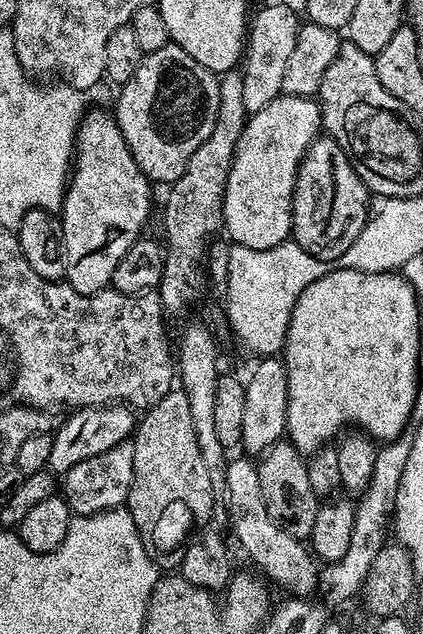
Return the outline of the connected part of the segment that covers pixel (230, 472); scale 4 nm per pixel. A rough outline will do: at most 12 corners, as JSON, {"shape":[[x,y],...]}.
{"shape":[[232,458],[227,519],[240,549],[295,597],[321,587],[304,540],[265,509],[258,466]]}

